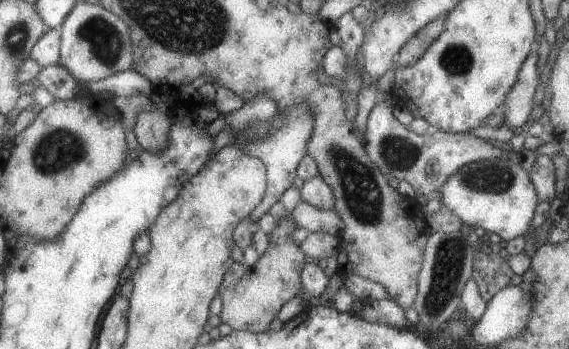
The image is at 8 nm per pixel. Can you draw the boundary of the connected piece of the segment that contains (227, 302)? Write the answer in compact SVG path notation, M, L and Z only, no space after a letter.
M288 215L276 219L276 226L267 233L268 247L264 253L258 255L258 259L250 266L242 264L242 262L232 262L232 265L224 272L217 291L222 300L222 307L218 316L232 330L244 330L252 333L268 330L269 323L276 317L280 307L290 298L296 297L298 293L302 292L300 274L306 257L291 236L296 227L295 221L288 218Z

